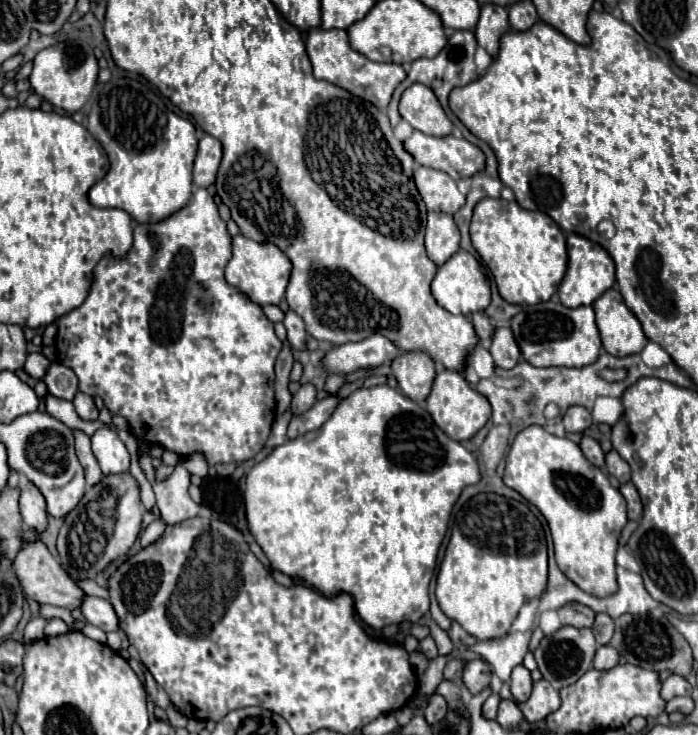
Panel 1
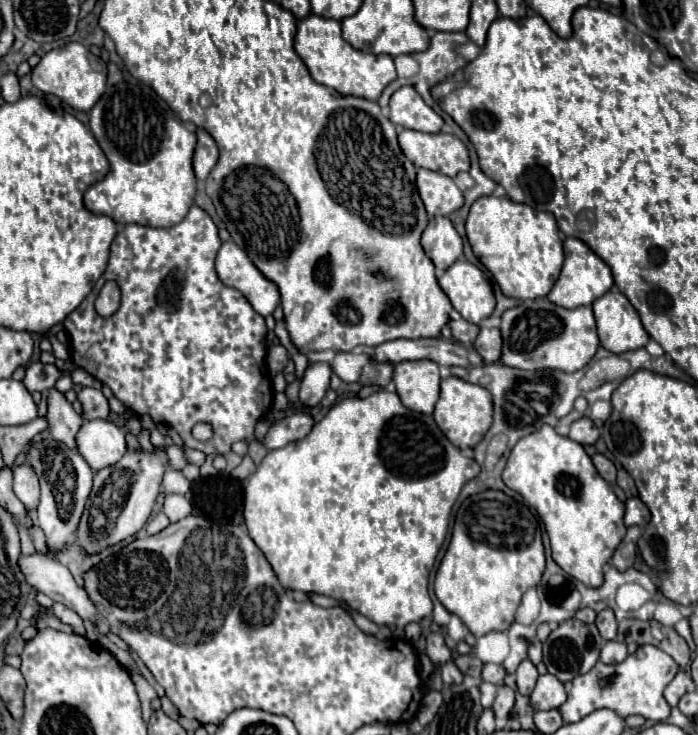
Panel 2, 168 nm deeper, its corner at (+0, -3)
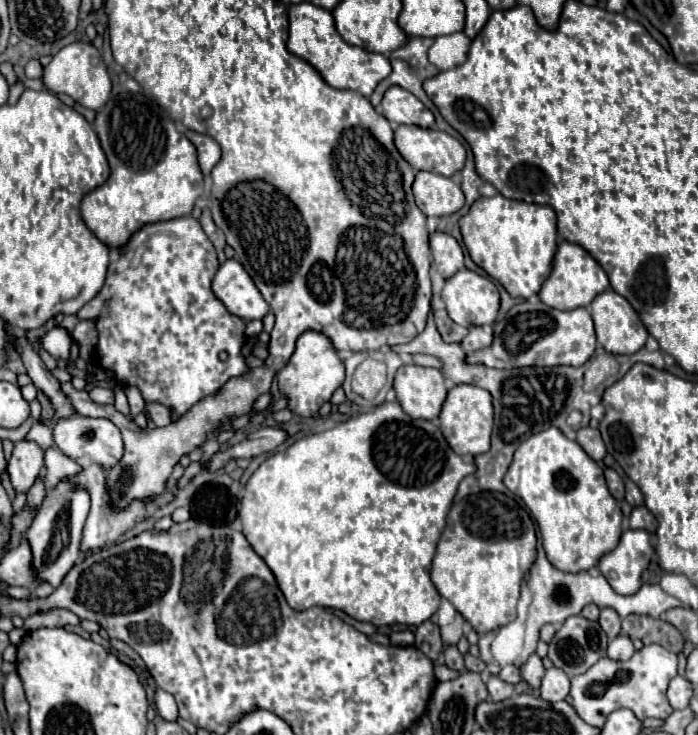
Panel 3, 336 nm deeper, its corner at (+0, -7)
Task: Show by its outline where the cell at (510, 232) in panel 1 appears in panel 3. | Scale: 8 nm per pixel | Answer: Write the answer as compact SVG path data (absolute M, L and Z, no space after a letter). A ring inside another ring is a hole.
M497 194L477 200L459 220L459 226L473 262L501 282L513 298L529 298L541 290L543 280L551 272L557 248L557 216L551 206L507 200Z

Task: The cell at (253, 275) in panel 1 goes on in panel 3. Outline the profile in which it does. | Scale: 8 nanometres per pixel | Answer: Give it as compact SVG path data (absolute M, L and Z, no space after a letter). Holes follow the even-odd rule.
M227 258L219 266L213 278L213 292L231 314L245 320L263 318L269 312L269 304L263 300L255 282L237 258Z

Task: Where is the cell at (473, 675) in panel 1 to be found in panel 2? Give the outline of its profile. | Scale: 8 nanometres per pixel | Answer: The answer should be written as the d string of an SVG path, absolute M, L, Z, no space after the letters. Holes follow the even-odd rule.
M485 664L483 668L483 680L485 682L493 682L493 684L503 684L507 672L501 664Z

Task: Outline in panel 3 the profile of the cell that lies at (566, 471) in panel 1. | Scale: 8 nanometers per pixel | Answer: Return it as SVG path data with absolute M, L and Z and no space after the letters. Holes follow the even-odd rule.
M555 426L531 436L517 448L503 482L525 502L539 524L543 548L555 568L585 572L619 544L623 512L607 490L603 470L575 440L565 438Z

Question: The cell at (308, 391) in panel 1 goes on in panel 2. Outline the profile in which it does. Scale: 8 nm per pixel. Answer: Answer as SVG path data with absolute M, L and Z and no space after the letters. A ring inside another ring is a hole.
M313 362L307 366L301 382L301 392L299 392L299 398L305 406L317 406L321 402L325 390L329 388L331 374L333 370L327 362Z

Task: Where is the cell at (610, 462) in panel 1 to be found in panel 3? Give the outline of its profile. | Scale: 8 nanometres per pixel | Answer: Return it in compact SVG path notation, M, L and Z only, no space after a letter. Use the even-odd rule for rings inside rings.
M627 478L625 480L625 500L631 504L631 506L641 506L643 504L643 494L641 490Z

